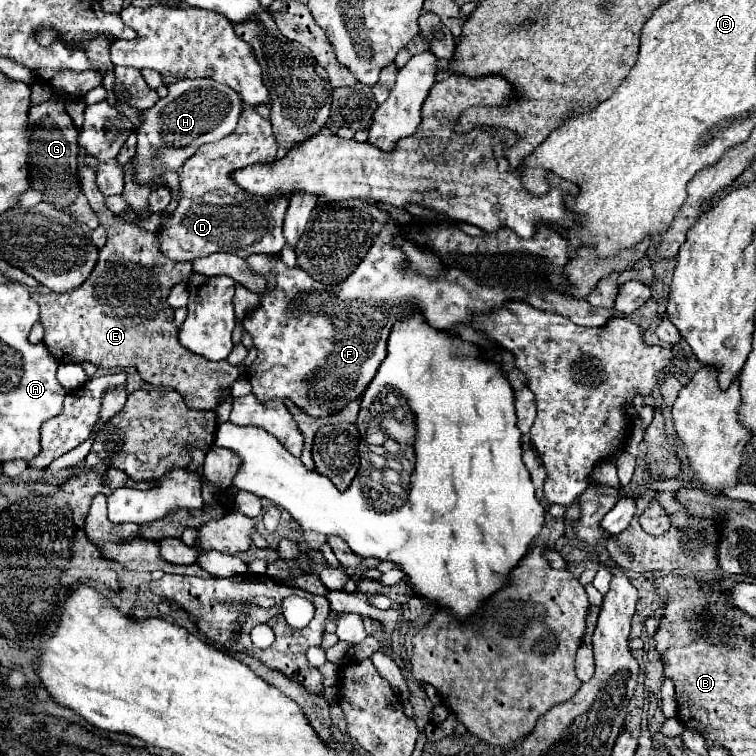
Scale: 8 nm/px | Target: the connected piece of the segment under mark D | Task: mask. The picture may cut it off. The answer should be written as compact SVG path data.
M243 107L235 131L215 143L207 143L193 157L189 157L179 175L179 203L171 213L161 213L161 227L157 231L159 249L173 261L193 261L209 253L235 253L239 257L249 255L273 255L285 245L283 219L289 207L289 199L257 199L241 191L229 175L253 163L275 161L275 137L271 123L257 115L253 107Z

